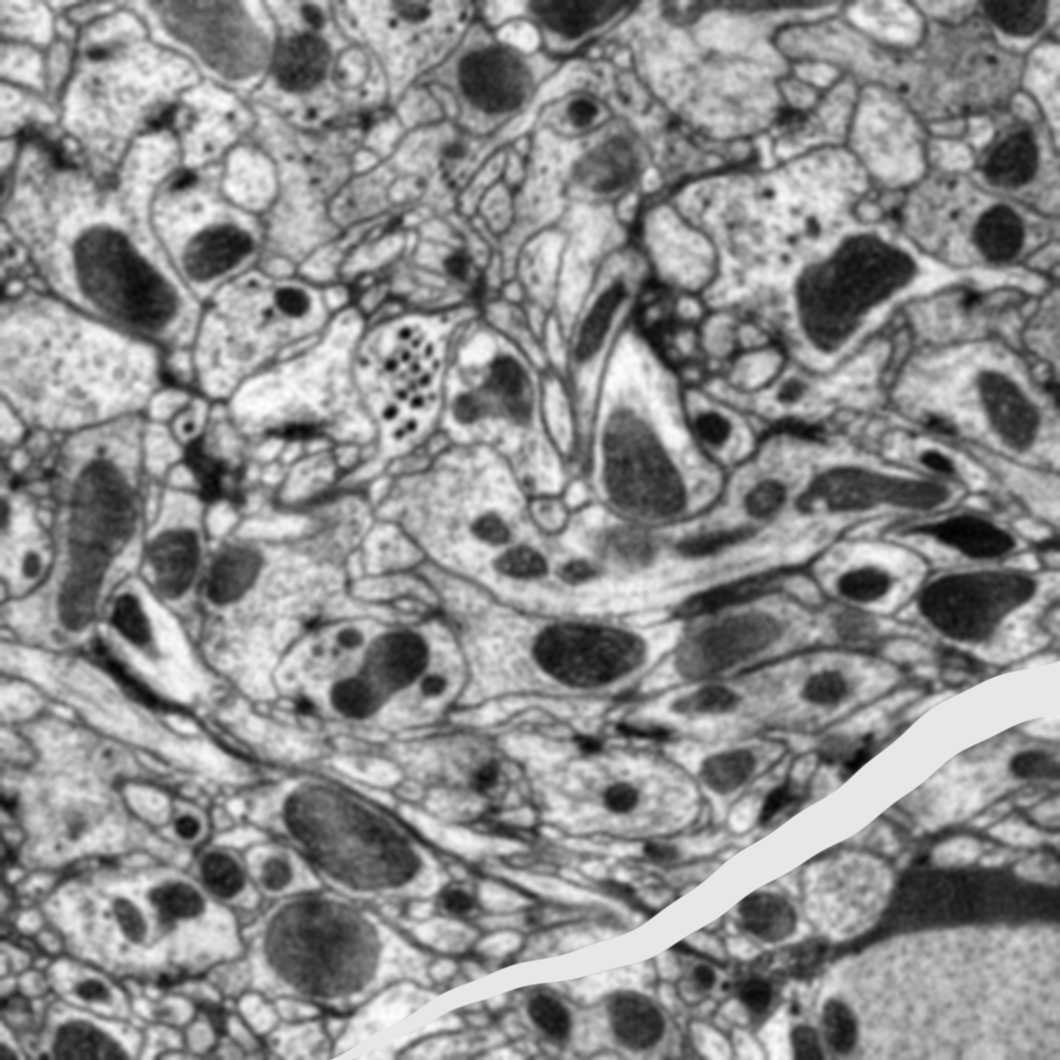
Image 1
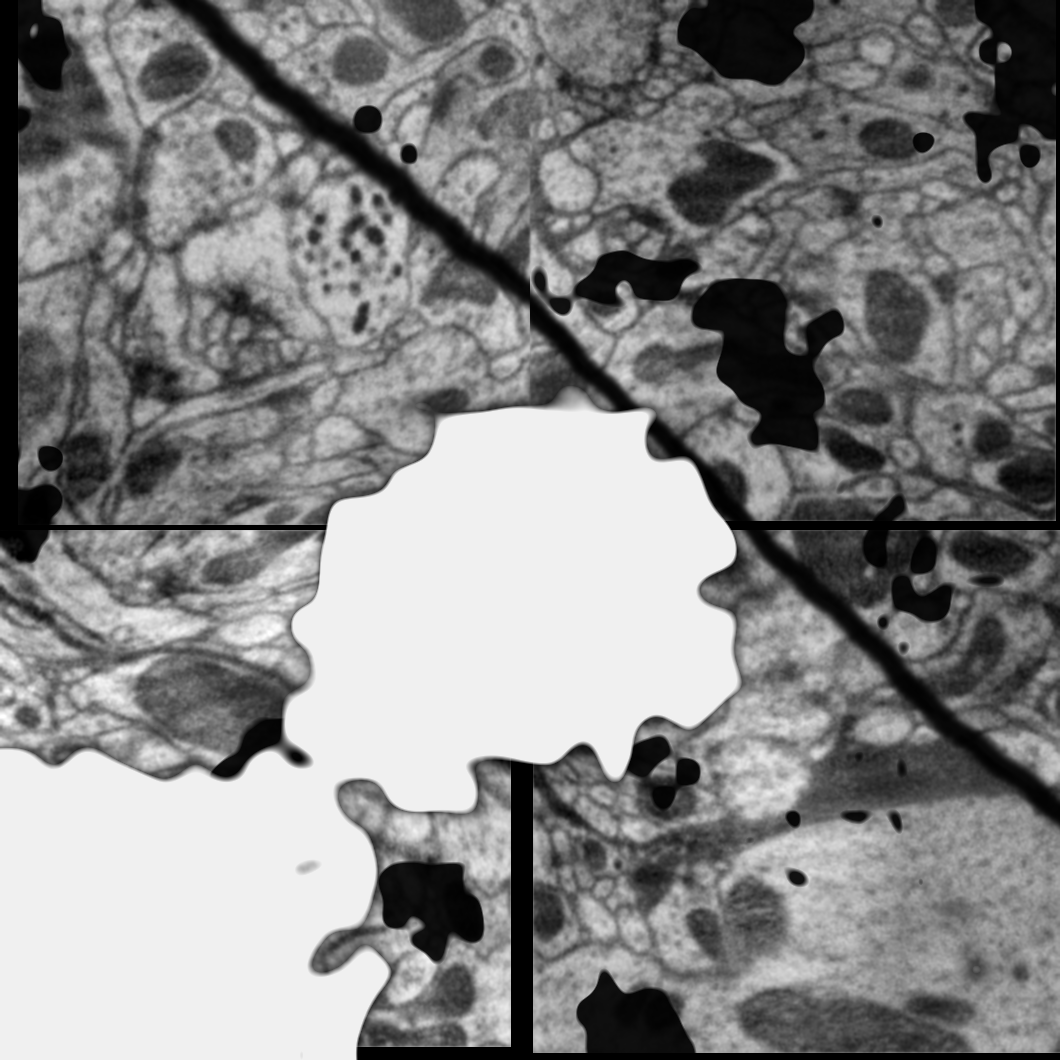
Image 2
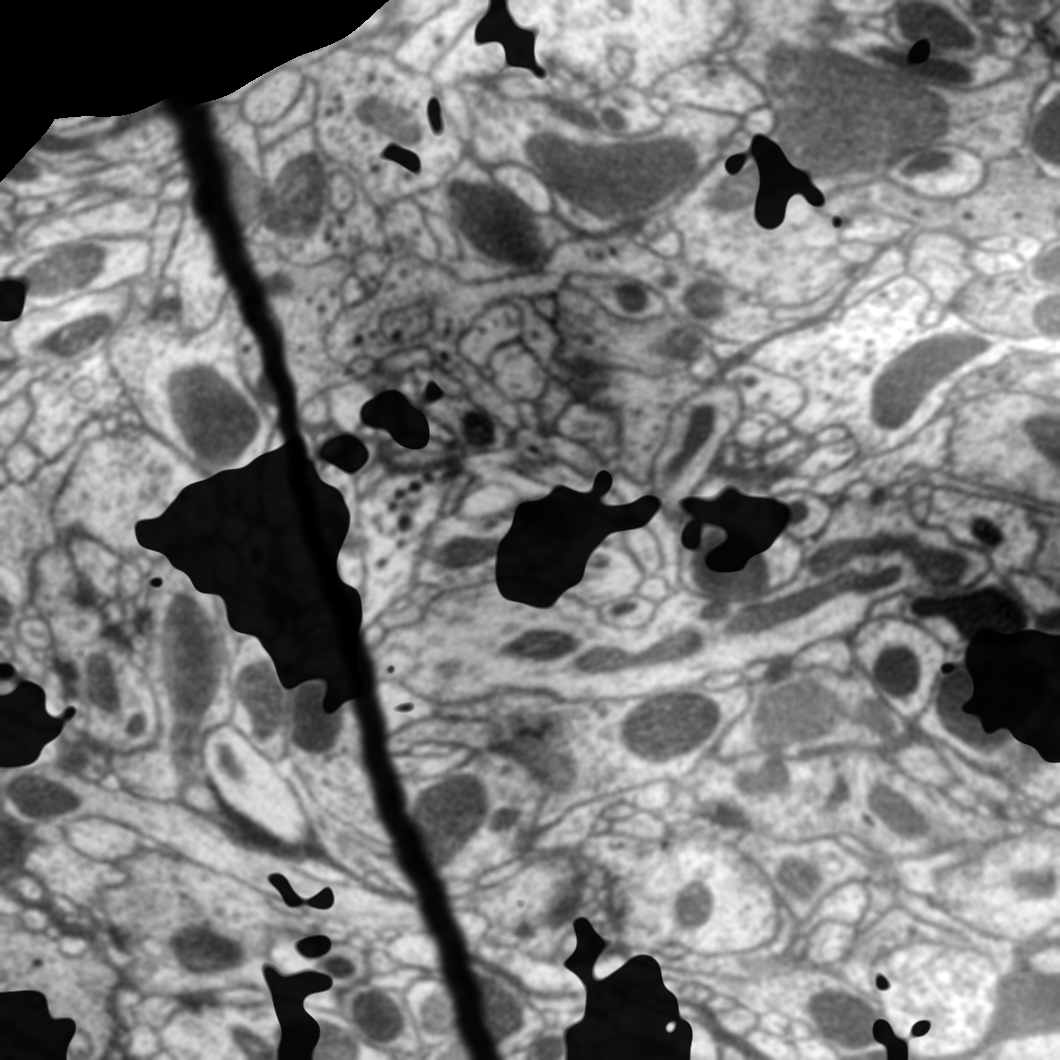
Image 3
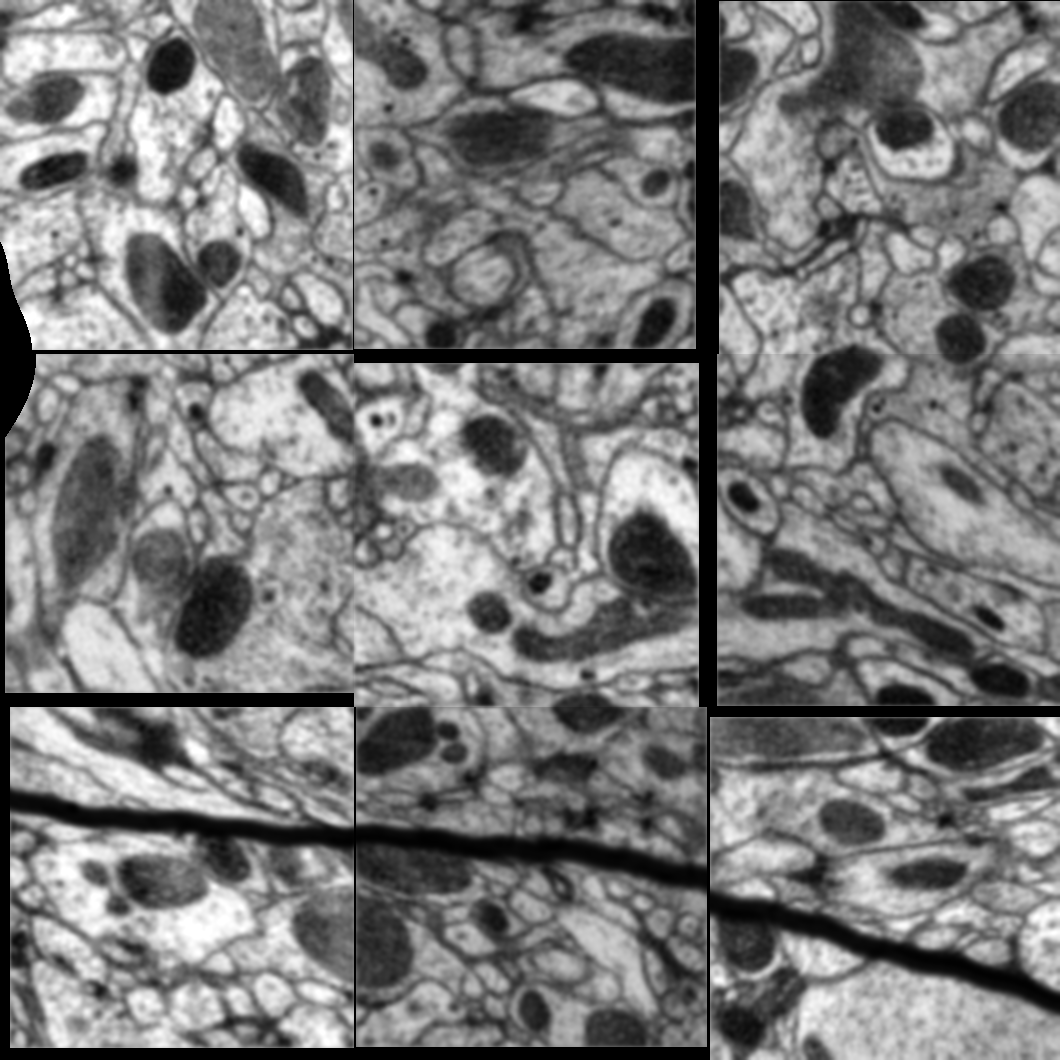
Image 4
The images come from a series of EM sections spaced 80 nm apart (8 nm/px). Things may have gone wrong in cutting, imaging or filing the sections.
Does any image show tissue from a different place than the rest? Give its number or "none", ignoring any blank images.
none

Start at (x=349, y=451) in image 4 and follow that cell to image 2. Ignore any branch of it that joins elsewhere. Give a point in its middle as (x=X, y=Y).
(x=249, y=266)

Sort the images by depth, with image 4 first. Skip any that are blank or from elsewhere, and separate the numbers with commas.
4, 3, 1, 2

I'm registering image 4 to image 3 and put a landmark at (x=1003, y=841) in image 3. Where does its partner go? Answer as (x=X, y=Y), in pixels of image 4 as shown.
(x=937, y=841)

